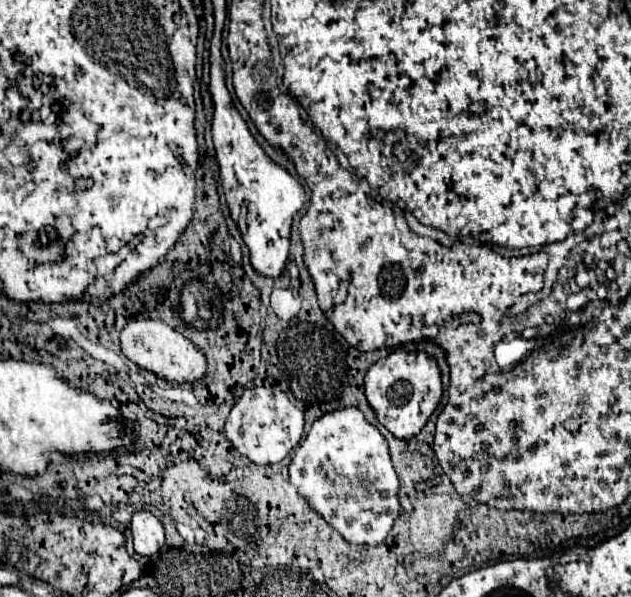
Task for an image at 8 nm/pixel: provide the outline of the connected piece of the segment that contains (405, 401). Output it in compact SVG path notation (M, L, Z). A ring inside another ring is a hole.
M394 351L382 361L376 361L364 377L364 387L378 421L398 439L410 439L422 431L444 391L436 359L424 351Z

